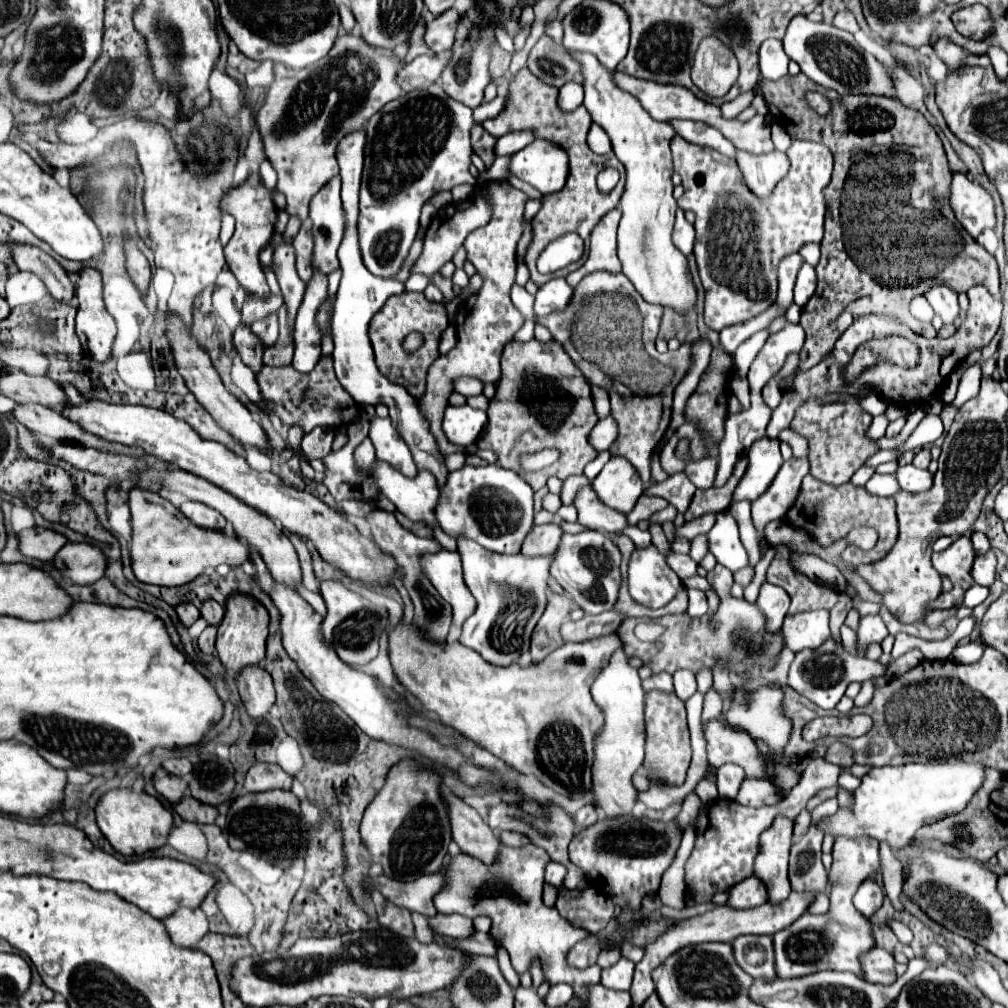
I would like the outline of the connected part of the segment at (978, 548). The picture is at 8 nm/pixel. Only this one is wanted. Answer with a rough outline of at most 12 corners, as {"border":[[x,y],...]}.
{"border":[[973,532],[973,548],[977,556],[991,548],[983,532]]}

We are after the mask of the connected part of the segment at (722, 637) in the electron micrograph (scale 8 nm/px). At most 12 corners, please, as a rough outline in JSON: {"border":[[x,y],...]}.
{"border":[[733,574],[707,580],[717,612],[627,618],[627,656],[653,674],[715,666],[735,676],[775,668],[757,604],[731,596]]}

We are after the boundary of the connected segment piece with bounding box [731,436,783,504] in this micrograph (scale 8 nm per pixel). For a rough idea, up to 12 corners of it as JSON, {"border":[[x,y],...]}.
{"border":[[779,438],[749,448],[749,468],[731,504],[757,500],[771,486],[783,458]]}

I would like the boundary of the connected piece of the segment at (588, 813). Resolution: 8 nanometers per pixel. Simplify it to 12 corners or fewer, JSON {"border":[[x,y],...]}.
{"border":[[591,800],[575,814],[577,826],[595,822],[595,804]]}

